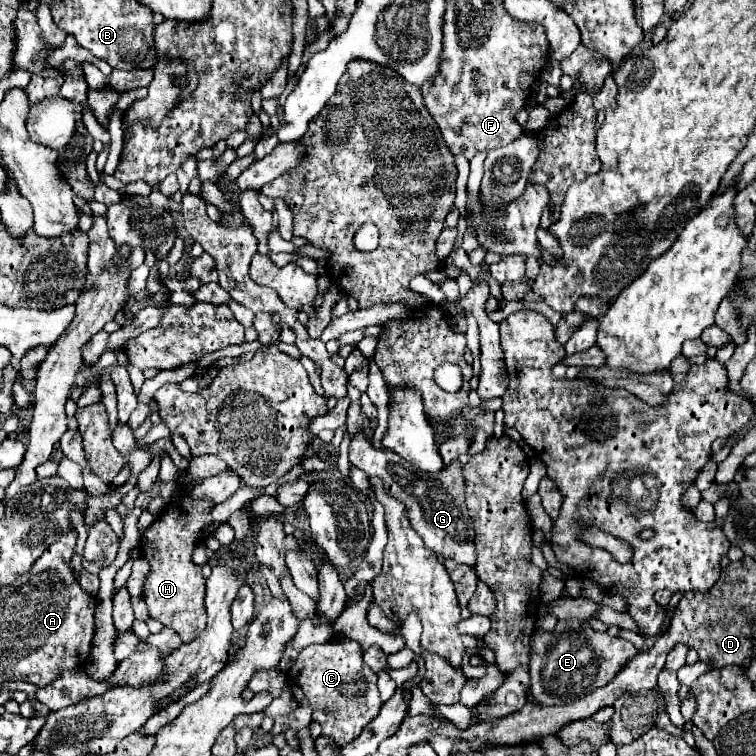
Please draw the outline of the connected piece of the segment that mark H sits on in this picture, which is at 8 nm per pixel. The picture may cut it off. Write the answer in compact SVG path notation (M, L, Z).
M184 483L178 487L172 503L164 507L158 521L154 521L154 525L148 527L140 539L140 551L144 549L144 559L148 559L152 567L152 573L144 583L142 595L148 605L150 617L166 627L172 627L182 637L182 643L190 643L206 627L206 581L200 565L192 561L192 551L194 545L200 541L204 527L212 523L208 515L210 509L212 505L208 505L208 501L190 499L190 483Z

